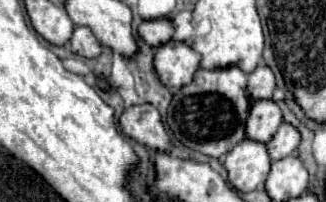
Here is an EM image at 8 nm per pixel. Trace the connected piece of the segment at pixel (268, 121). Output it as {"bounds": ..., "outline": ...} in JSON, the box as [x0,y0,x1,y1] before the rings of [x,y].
{"bounds":[247,99,283,143],"outline":[[[271,99],[253,101],[251,115],[247,121],[247,137],[253,141],[267,143],[275,135],[281,123],[283,123],[283,115],[275,101]]]}

